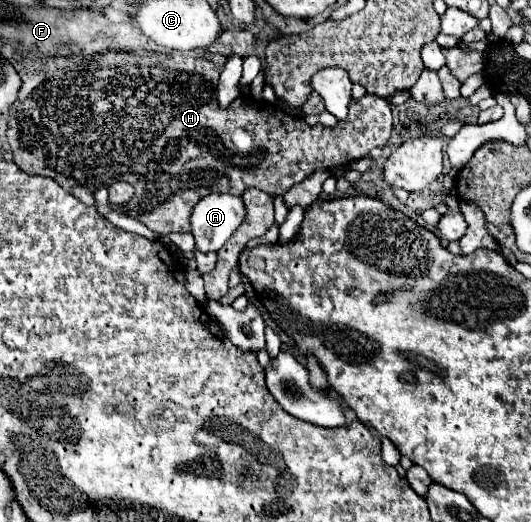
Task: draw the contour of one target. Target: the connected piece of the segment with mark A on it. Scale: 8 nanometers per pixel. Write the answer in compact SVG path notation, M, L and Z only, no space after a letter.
M211 193L203 197L191 211L191 233L199 251L217 251L243 223L243 199L227 193Z

